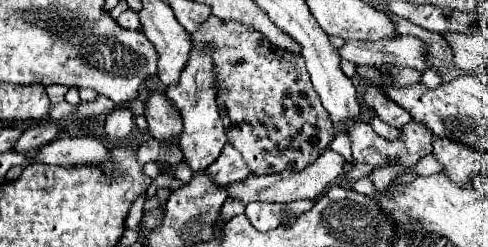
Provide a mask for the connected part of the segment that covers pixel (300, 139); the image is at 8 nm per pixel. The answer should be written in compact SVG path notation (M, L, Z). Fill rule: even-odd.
M209 16L207 22L191 36L195 46L215 44L213 62L217 66L217 102L221 120L227 132L227 140L235 150L241 152L253 174L277 174L283 170L303 170L315 158L329 148L335 138L335 128L329 120L327 110L319 102L319 94L311 86L311 78L307 74L305 62L301 54L285 52L279 48L271 48L267 40L251 26L239 22L225 22L217 16Z

